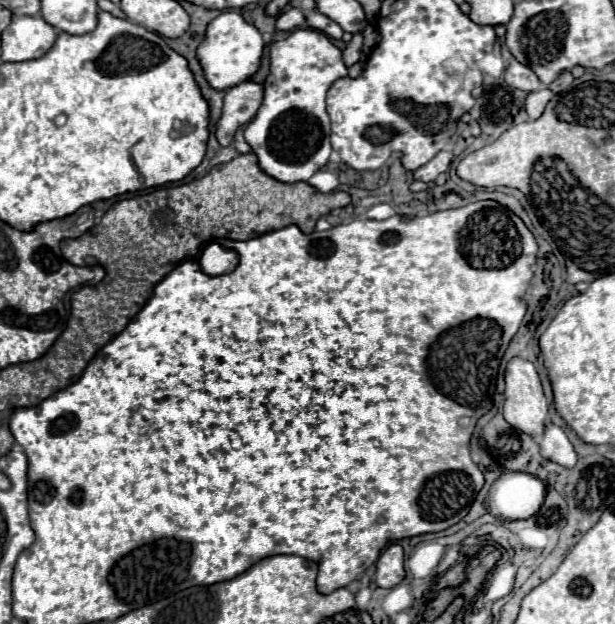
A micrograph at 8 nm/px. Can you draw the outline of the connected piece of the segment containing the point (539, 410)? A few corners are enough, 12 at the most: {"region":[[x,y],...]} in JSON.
{"region":[[533,363],[505,369],[507,423],[543,435],[549,403]]}

